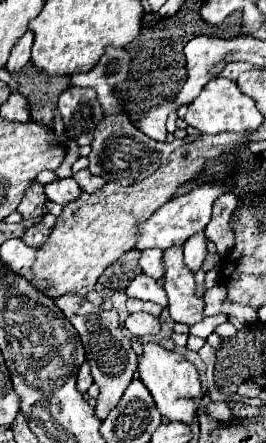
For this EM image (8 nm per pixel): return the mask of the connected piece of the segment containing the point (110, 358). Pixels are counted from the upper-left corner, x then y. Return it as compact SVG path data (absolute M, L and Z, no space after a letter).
M64 294L60 298L56 298L56 306L64 312L64 316L72 322L72 326L78 330L80 340L84 342L86 348L86 360L90 362L92 368L92 376L94 382L100 388L100 394L96 398L96 406L94 406L94 414L96 418L104 420L104 416L108 416L108 412L116 406L116 402L120 400L124 386L130 384L134 370L136 370L136 354L130 348L130 338L124 336L124 332L120 332L120 324L118 324L118 312L110 310L98 310L98 306L90 304L86 298L80 298L76 294Z

